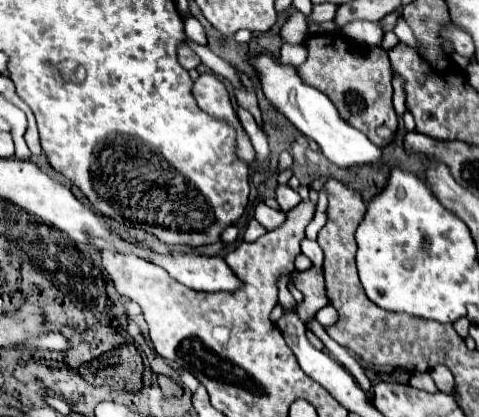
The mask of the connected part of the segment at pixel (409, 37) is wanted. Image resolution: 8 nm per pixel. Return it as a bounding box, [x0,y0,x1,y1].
[394,20,416,48]

